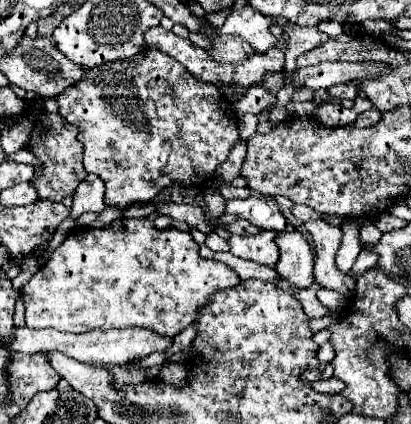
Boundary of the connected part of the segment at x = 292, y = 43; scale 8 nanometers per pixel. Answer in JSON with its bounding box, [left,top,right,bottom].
[283,24,327,58]

